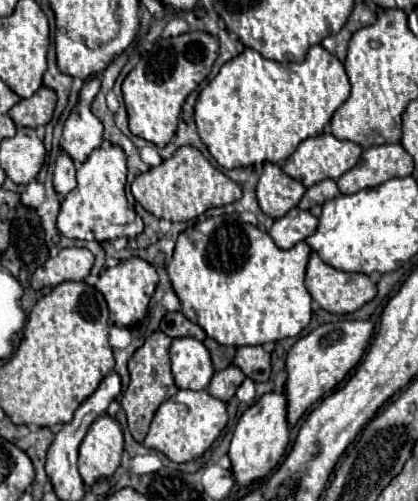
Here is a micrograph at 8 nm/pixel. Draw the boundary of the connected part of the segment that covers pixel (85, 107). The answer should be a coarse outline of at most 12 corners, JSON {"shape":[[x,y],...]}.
{"shape":[[101,73],[83,81],[63,125],[61,147],[83,163],[101,147],[103,125],[91,113]]}

